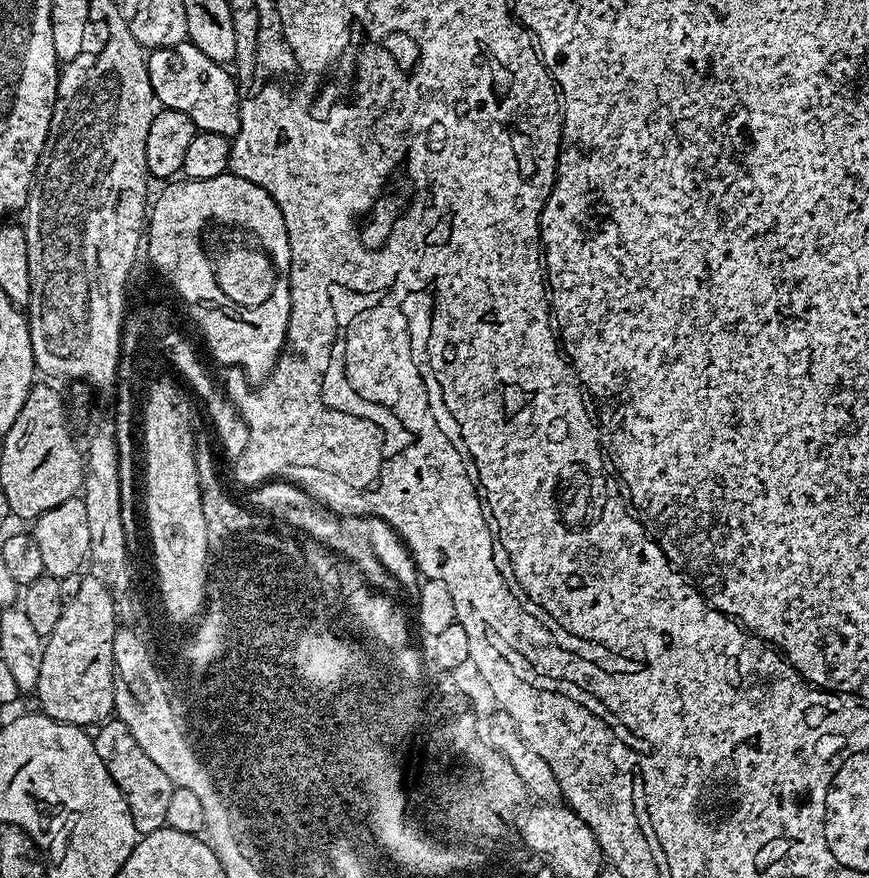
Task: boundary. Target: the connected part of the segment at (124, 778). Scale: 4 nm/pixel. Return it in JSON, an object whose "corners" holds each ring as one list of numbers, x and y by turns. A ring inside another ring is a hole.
{"corners":[[109,718,99,725,95,729,94,739,102,764,106,766,106,770,110,770,110,778,114,778,118,790,122,790,126,798,137,833,140,836,149,836,154,830,165,827,173,789,165,771,138,746,137,739,130,734,125,722,117,718]]}

